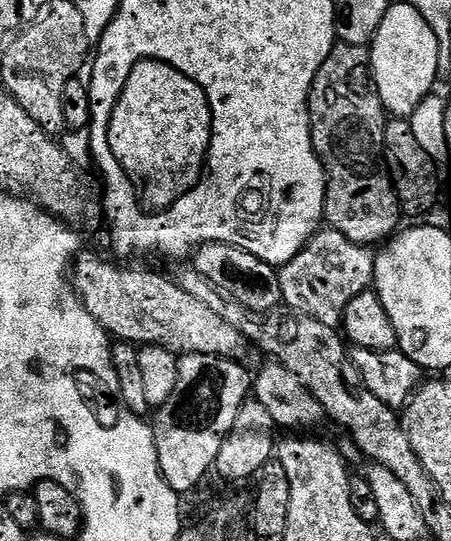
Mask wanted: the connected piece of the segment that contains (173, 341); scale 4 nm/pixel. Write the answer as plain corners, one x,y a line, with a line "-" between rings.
81,253
76,256
70,271
76,296
82,305
102,325
113,340
135,343
146,347
164,347
176,356
213,355
239,360
246,348
244,335
226,317
214,313
210,305
190,297
175,278
167,279
154,271
131,271
115,267
96,255

